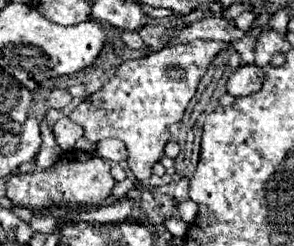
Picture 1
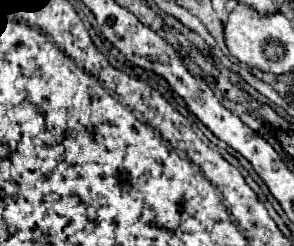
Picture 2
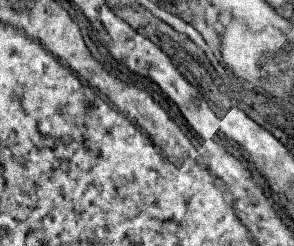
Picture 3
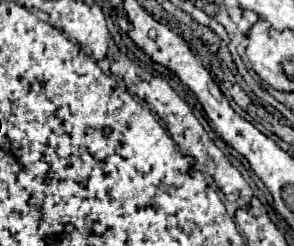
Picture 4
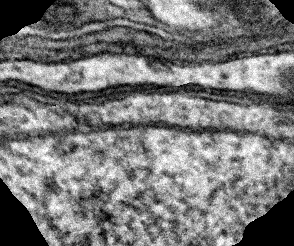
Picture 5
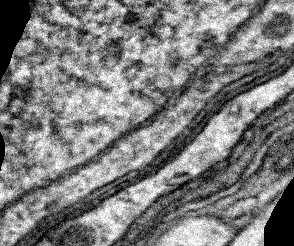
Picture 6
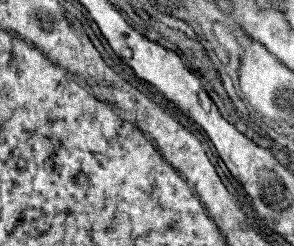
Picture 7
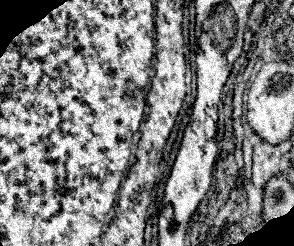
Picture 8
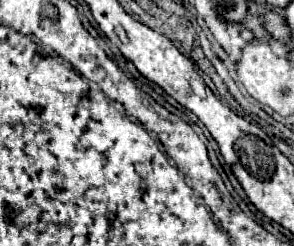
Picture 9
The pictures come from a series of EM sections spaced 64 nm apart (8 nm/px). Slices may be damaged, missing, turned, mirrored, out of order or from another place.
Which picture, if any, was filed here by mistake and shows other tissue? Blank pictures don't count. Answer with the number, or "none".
1

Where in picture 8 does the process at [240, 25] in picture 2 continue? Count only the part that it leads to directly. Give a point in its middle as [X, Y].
[277, 90]

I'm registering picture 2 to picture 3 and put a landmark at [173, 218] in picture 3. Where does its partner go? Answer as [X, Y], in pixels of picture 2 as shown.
[167, 225]

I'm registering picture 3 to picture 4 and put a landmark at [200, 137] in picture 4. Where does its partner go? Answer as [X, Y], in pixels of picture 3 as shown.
[181, 144]

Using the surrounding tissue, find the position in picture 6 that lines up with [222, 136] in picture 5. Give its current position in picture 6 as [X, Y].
[91, 153]

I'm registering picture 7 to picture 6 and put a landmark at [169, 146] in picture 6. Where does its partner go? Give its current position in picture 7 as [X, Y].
[172, 114]

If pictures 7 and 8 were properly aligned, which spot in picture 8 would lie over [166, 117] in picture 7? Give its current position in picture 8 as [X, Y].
[170, 133]

